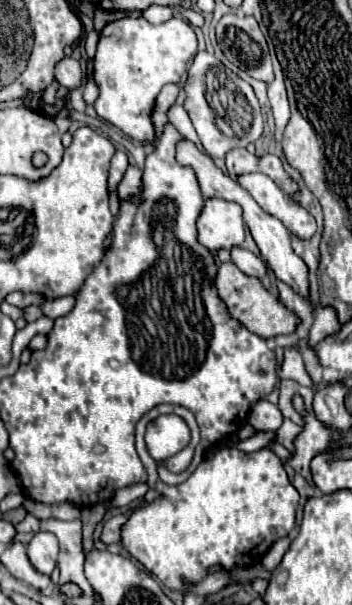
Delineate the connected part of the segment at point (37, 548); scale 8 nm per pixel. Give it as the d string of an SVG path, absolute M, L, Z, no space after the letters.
M39 531L27 545L27 557L29 557L31 565L43 575L53 573L53 569L57 565L57 551L59 551L57 537L53 533Z

